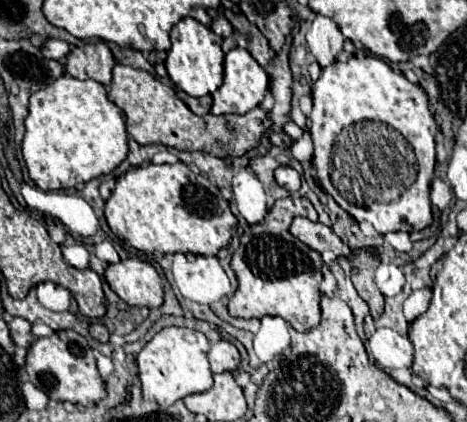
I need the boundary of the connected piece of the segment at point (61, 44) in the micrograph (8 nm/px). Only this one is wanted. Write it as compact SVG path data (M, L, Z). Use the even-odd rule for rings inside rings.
M46 39L46 43L42 45L42 55L46 55L48 59L64 59L70 51L68 43L62 39Z

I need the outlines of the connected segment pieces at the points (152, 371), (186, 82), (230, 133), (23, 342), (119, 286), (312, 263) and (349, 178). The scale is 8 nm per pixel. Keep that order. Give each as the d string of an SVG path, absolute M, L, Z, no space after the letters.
M164 327L138 353L138 377L142 381L142 395L160 405L172 405L192 393L204 393L212 387L212 371L208 365L210 343L204 333L186 327Z
M184 17L178 25L172 27L170 33L172 49L168 51L166 69L170 79L176 83L178 89L186 91L192 97L202 97L214 93L224 79L224 51L222 51L222 37L218 37L210 27L202 25L192 17Z
M116 63L112 69L112 83L108 87L108 99L116 103L126 115L126 131L140 145L160 143L182 151L206 151L216 157L240 157L254 149L262 133L272 125L268 115L254 107L246 115L194 115L184 101L174 93L172 87L160 83L154 75L144 69Z
M14 317L10 323L10 337L14 341L14 345L18 347L28 347L32 341L34 341L34 335L30 333L30 323L26 319L20 319L20 317Z
M122 259L116 265L108 265L104 273L112 291L136 307L160 307L164 301L162 279L158 271L140 259Z
M286 197L274 201L262 223L248 227L242 233L240 245L232 255L232 269L238 277L238 289L228 303L232 317L282 317L302 333L320 323L320 283L324 263L318 251L312 251L290 233L290 223L296 215L318 221L316 211L306 197Z
M350 57L348 61L336 61L332 65L328 65L326 69L322 69L320 79L314 83L312 87L312 99L314 99L314 107L310 113L310 123L308 123L308 131L312 135L314 141L314 169L316 169L316 177L320 187L330 193L334 197L334 201L348 211L358 223L366 221L370 223L378 233L390 233L390 231L420 231L424 227L428 227L432 223L432 209L430 209L430 183L432 183L432 175L434 175L436 159L436 121L428 109L428 97L424 93L422 87L412 85L402 73L396 73L390 69L388 63L384 63L378 57Z

